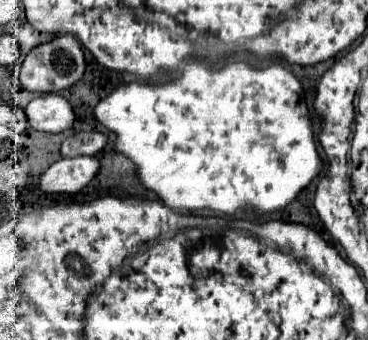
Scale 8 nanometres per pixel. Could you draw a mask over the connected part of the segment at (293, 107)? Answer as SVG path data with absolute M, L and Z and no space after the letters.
M190 63L184 69L182 77L176 77L176 79L172 79L168 83L158 83L158 85L128 83L128 85L116 87L108 97L104 97L96 105L94 115L104 127L108 127L110 131L114 131L118 135L114 147L136 163L140 183L146 189L154 191L170 209L174 209L174 211L190 211L190 213L202 211L202 209L212 209L218 215L236 215L236 213L258 215L258 213L272 213L276 209L286 207L320 173L322 161L320 161L318 151L316 151L312 125L310 125L310 113L306 109L306 103L302 101L302 93L304 93L302 91L302 83L290 71L286 71L280 63L272 63L266 69L254 69L254 67L246 65L246 63L228 63L222 69L208 69L202 63Z

